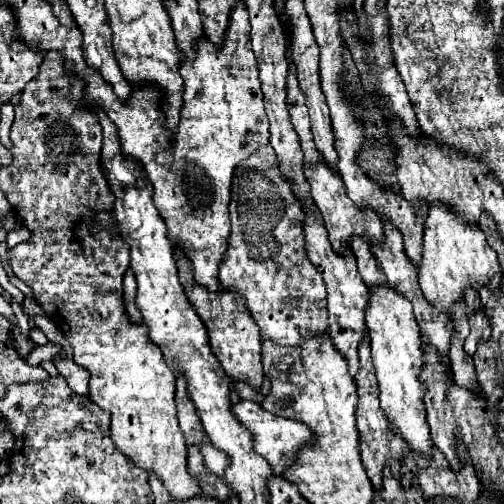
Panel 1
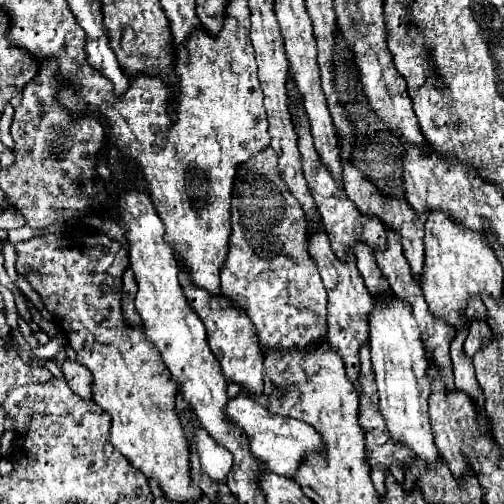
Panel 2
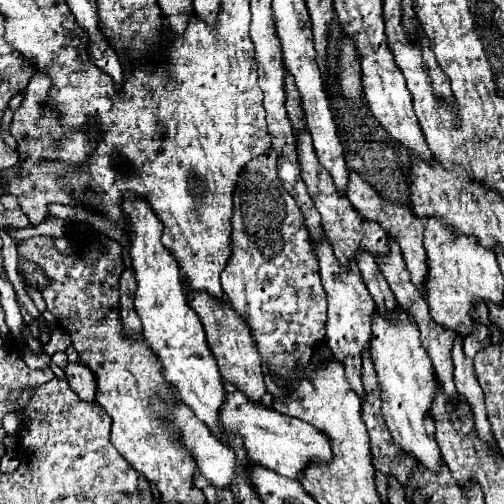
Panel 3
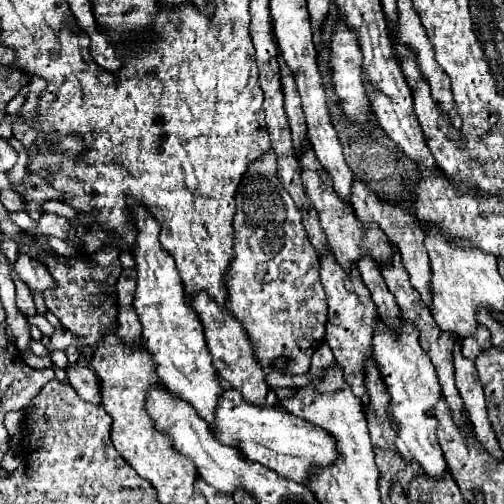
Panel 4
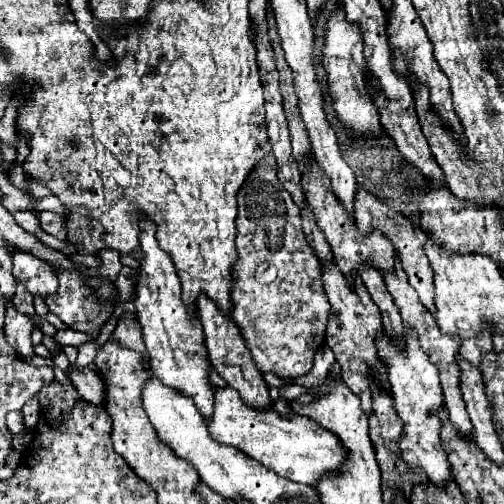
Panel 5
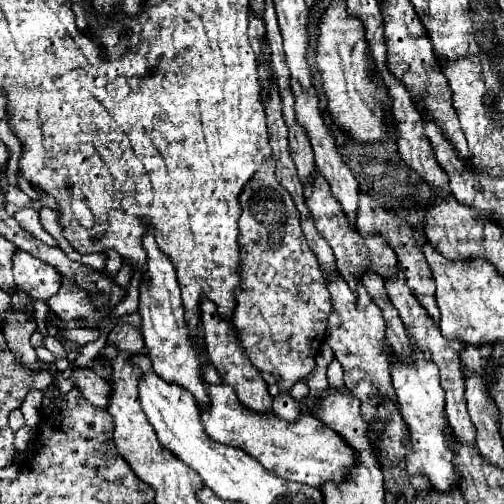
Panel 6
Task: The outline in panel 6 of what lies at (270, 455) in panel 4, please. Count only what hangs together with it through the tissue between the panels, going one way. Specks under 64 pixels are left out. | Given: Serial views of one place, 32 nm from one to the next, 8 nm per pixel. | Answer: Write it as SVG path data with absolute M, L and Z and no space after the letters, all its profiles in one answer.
M204 382L204 388L210 398L208 406L204 410L200 408L200 420L206 434L220 444L242 448L268 472L284 480L320 488L326 482L344 482L350 474L350 468L358 464L358 450L354 450L344 436L332 428L326 428L322 420L312 418L310 414L302 414L298 422L286 422L274 414L268 416L244 408L238 404L236 392L226 384Z

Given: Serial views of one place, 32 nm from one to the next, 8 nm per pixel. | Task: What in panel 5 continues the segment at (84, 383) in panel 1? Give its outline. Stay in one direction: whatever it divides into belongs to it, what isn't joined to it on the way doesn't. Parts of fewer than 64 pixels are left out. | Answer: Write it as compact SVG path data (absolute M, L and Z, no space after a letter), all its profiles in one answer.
M70 368L70 380L74 384L74 388L80 392L80 396L84 400L88 400L94 406L104 406L106 404L106 384L100 378L100 374L94 368Z

